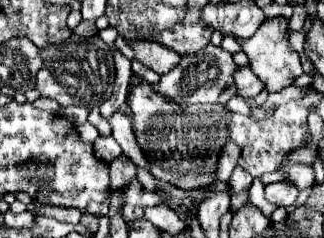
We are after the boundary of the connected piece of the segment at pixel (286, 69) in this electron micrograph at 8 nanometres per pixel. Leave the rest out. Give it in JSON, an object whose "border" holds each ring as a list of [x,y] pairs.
{"border":[[[273,17],[273,19],[265,19],[265,23],[261,23],[261,27],[257,29],[257,33],[253,37],[249,37],[245,41],[237,39],[241,45],[241,51],[249,57],[251,71],[267,85],[267,91],[281,91],[283,87],[291,85],[291,81],[295,77],[299,77],[303,73],[299,53],[293,51],[285,39],[287,31],[289,31],[289,19]]]}

